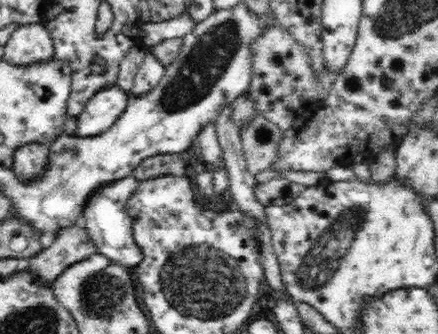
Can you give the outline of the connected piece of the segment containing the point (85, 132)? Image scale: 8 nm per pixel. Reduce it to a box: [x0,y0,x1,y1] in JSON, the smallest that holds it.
[75,86,128,138]

